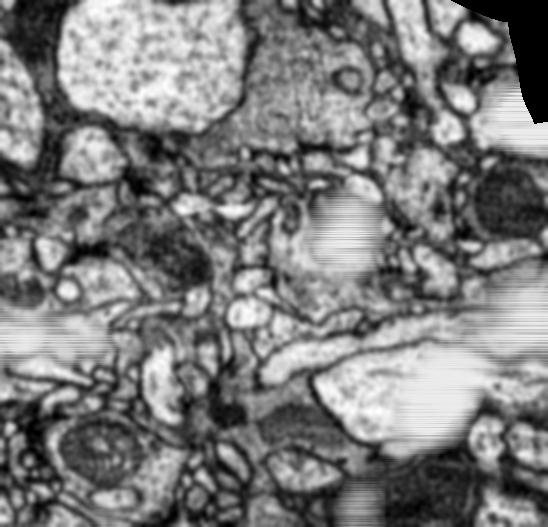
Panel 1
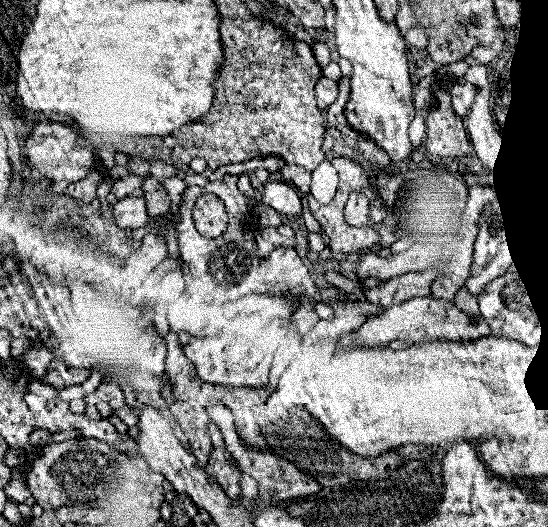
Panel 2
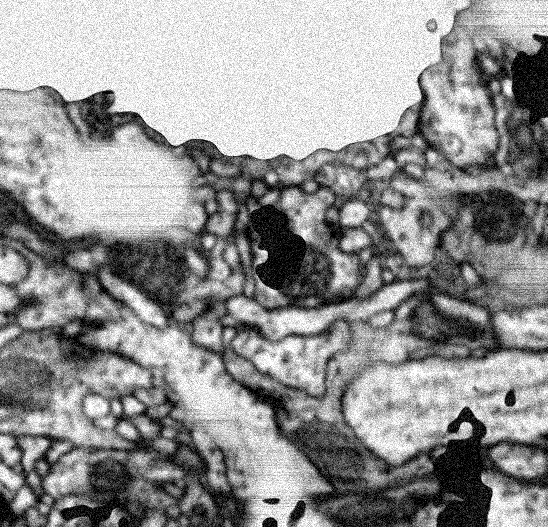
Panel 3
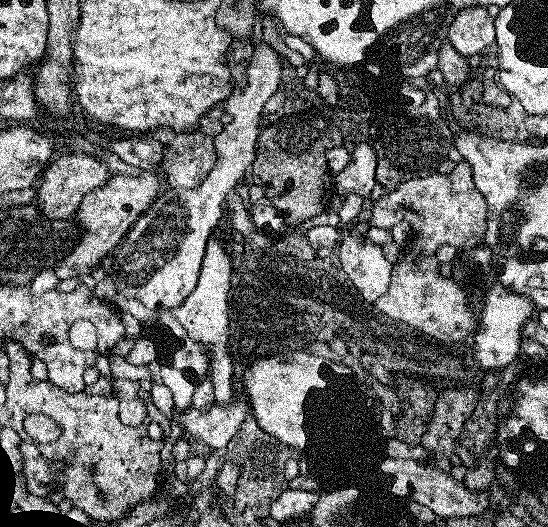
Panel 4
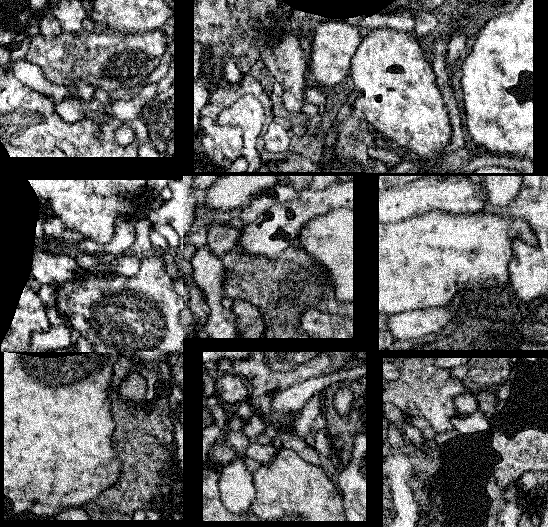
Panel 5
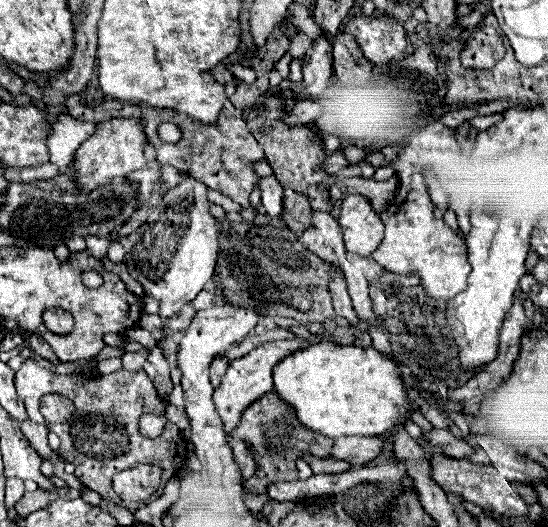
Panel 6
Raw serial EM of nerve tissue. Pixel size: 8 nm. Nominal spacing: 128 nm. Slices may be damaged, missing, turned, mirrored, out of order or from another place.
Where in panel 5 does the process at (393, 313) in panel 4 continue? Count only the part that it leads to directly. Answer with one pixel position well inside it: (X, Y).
(290, 487)

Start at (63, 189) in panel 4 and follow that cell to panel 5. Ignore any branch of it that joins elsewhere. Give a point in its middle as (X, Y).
(133, 4)

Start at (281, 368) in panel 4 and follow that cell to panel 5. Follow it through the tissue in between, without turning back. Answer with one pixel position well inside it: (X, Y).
(421, 264)

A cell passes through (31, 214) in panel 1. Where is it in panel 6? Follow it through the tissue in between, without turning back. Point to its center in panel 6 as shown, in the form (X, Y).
(49, 213)

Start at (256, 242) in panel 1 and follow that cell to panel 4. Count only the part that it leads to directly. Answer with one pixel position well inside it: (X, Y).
(292, 166)

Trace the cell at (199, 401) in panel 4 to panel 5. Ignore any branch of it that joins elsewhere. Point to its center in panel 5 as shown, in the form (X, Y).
(221, 239)

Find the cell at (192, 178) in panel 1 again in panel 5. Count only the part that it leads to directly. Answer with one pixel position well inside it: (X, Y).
(466, 404)

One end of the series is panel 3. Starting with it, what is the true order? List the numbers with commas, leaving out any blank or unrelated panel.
3, 2, 1, 5, 6, 4

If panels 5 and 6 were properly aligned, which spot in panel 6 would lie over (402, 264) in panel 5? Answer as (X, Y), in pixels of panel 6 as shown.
(367, 385)

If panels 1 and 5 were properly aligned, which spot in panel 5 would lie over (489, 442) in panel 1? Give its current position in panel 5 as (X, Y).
(534, 302)

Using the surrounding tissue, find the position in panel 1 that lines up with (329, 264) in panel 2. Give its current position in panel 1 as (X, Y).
(408, 257)

